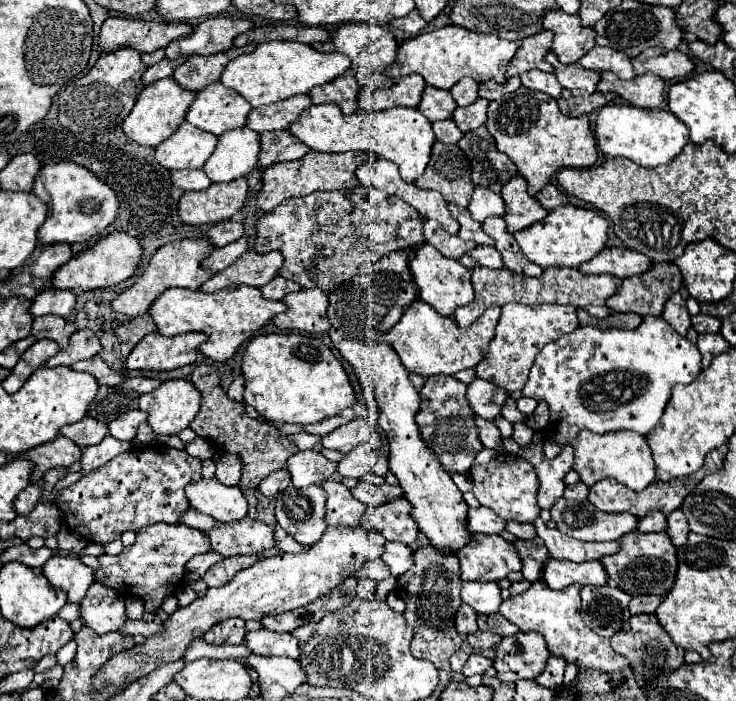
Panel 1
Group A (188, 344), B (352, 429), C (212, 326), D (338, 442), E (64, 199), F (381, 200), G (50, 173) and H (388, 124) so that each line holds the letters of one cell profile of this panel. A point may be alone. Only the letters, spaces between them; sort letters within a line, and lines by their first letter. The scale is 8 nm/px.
A
B D
C
E G
F
H

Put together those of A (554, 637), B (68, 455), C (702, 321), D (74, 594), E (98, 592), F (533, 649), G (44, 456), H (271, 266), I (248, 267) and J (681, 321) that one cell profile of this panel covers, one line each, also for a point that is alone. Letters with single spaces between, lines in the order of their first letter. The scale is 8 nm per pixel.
A
B G
C
D
E
F
H I
J

